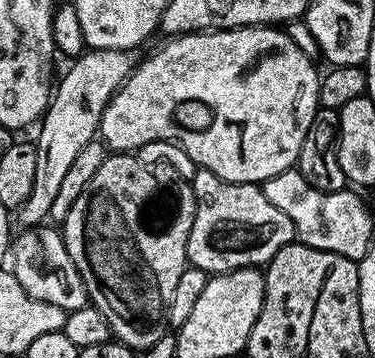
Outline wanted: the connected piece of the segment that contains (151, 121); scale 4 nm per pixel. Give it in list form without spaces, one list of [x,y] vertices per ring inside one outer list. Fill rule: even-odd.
[[[243,25],[240,29],[212,29],[202,33],[180,33],[167,39],[160,49],[155,49],[144,61],[140,60],[127,77],[127,82],[111,97],[111,102],[105,107],[99,123],[98,136],[111,151],[137,151],[145,143],[154,141],[171,141],[180,145],[193,159],[200,169],[208,169],[223,181],[232,181],[242,185],[253,185],[273,179],[273,175],[281,175],[281,171],[292,168],[301,155],[301,147],[305,143],[305,135],[311,129],[315,113],[321,107],[319,104],[320,74],[315,73],[315,65],[307,58],[306,48],[293,43],[286,31],[279,27],[265,25]]]

